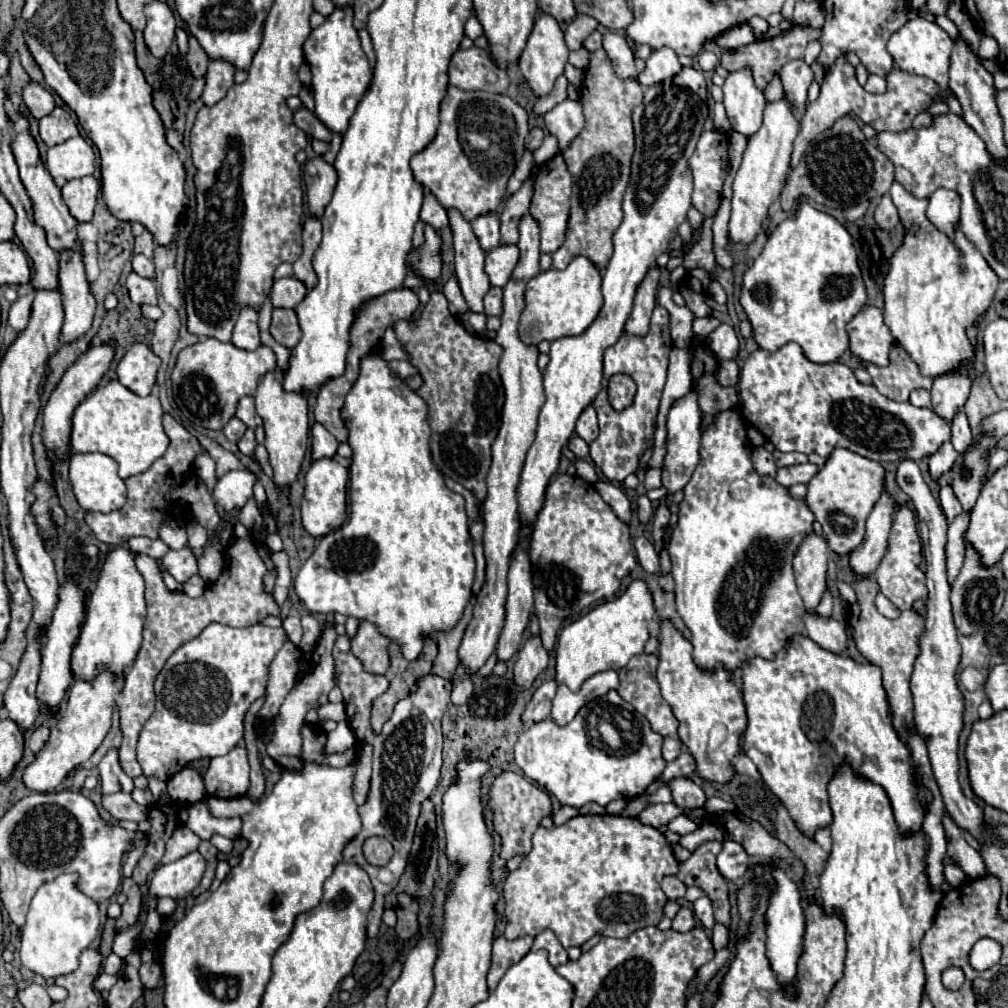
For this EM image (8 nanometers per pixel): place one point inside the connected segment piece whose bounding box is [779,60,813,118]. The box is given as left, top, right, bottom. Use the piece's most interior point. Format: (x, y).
(796, 75)

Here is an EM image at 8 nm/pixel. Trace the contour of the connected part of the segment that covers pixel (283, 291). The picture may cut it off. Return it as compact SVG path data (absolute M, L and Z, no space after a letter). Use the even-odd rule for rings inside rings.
M279 278L271 290L271 302L275 308L295 308L307 294L307 288L297 278Z

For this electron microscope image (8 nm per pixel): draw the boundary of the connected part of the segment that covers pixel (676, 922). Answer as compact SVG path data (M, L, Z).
M683 906L683 908L677 912L677 916L673 918L673 930L677 930L677 932L689 932L693 926L695 926L693 910Z

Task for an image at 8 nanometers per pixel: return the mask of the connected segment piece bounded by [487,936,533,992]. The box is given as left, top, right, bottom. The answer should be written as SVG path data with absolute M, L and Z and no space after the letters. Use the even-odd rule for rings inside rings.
M505 936L495 938L491 968L489 968L489 974L487 974L489 992L495 990L497 982L509 970L509 966L513 966L515 962L519 962L531 950L532 944L533 938L531 936L521 936L517 940L507 940Z

